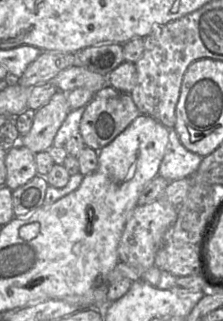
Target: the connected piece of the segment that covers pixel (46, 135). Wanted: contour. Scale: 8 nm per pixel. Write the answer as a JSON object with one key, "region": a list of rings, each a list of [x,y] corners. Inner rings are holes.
{"region":[[[58,90],[45,105],[35,111],[30,131],[20,136],[18,144],[34,154],[48,151],[69,112],[67,94]]]}

